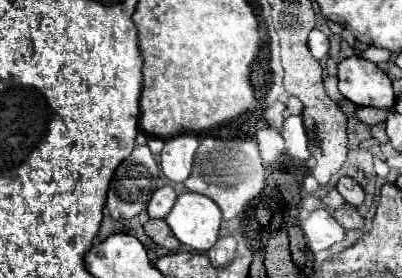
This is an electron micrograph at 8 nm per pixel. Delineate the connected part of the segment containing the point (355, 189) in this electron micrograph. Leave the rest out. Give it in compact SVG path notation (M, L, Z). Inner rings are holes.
M342 176L342 178L338 180L336 188L338 188L338 192L342 194L342 198L344 198L348 204L360 206L360 204L364 202L364 190L360 188L360 184L358 184L356 180Z

